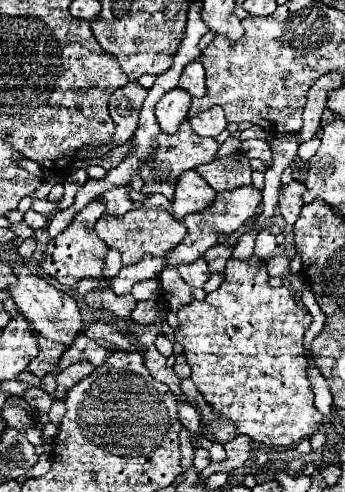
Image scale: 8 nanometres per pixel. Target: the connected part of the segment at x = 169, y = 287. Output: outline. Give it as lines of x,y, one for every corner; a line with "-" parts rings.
165,267
159,275
159,279
163,281
163,295
169,301
169,311
177,313
185,303
193,301
191,295
191,287
181,279
181,275
177,273
175,267

